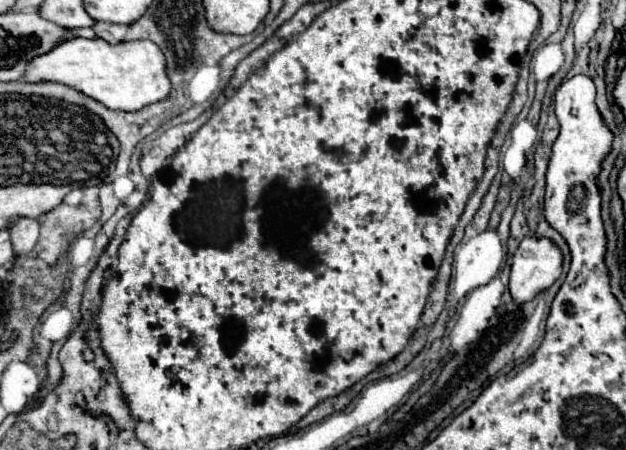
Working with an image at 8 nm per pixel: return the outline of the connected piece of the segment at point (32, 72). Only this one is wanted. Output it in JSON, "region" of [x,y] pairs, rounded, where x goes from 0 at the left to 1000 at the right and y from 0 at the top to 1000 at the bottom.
{"region":[[[115,82],[96,96],[73,122],[48,136],[38,180],[89,180],[118,193],[141,216],[166,229],[173,242],[224,247],[243,229],[256,229],[272,216],[272,176],[265,167],[265,127],[259,109],[236,91],[198,91],[176,100],[166,87],[128,87]]]}

